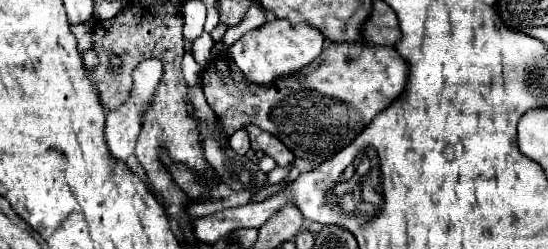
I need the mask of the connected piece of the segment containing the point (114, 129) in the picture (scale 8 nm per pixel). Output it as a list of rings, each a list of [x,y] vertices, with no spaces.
[[[153,57],[153,59],[147,59],[147,61],[139,63],[137,69],[133,71],[133,89],[131,89],[129,99],[127,99],[125,105],[119,107],[117,111],[109,111],[109,113],[107,113],[105,139],[107,139],[107,145],[109,145],[111,155],[113,155],[117,161],[127,161],[127,157],[133,155],[137,137],[139,137],[141,127],[143,127],[143,117],[145,117],[145,113],[147,113],[149,107],[151,107],[151,101],[153,101],[153,97],[155,97],[155,91],[157,91],[161,79],[163,79],[163,61],[161,61],[161,59],[155,59],[155,57]]]

